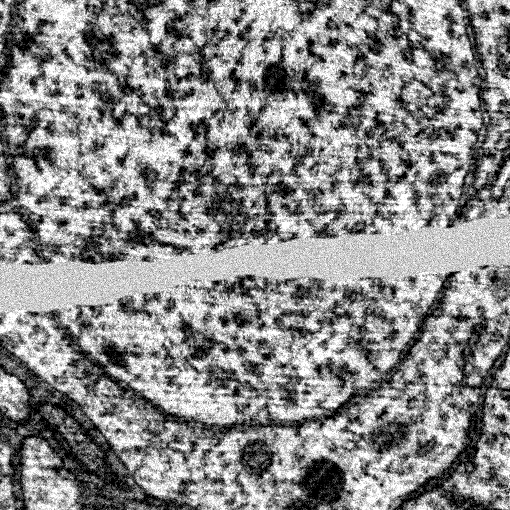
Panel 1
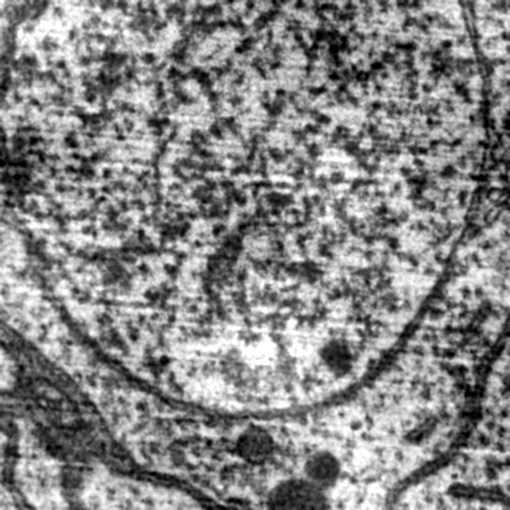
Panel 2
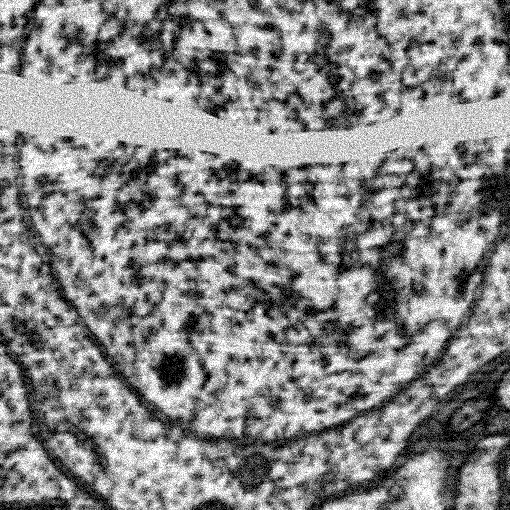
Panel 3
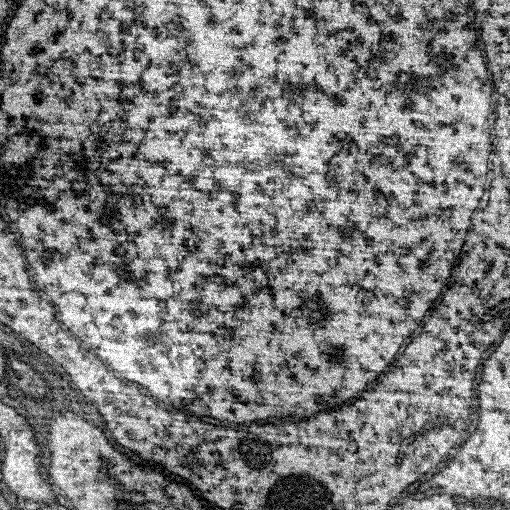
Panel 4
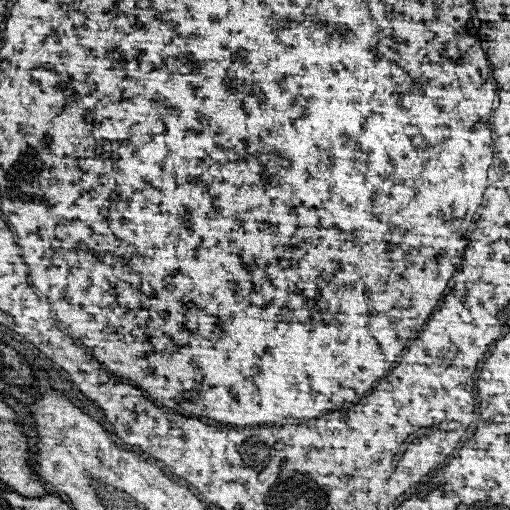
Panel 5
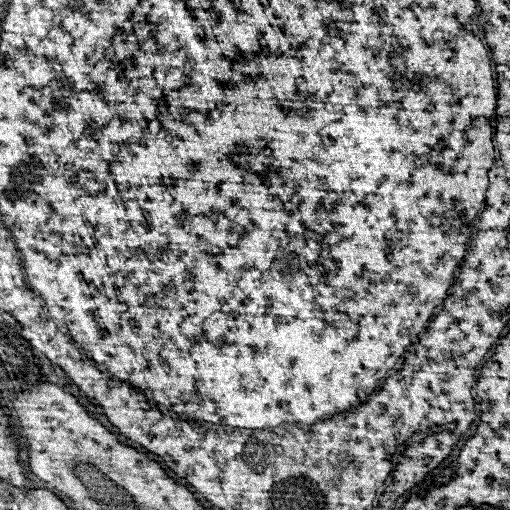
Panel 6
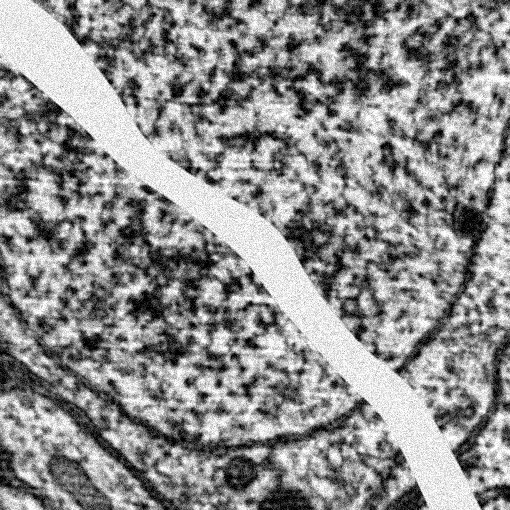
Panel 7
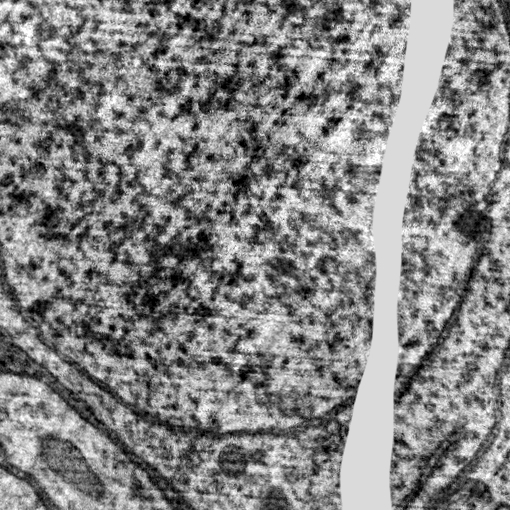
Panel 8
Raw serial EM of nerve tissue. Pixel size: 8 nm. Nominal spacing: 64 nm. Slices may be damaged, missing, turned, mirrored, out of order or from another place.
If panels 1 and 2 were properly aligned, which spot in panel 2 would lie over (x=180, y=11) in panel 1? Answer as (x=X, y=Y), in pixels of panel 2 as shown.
(x=183, y=35)

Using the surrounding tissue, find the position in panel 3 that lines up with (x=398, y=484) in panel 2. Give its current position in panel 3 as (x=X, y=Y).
(x=111, y=499)

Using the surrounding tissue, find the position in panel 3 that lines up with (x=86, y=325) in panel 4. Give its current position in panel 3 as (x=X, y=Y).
(x=422, y=355)

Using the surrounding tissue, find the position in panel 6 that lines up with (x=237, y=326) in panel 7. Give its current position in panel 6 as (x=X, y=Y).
(x=248, y=317)

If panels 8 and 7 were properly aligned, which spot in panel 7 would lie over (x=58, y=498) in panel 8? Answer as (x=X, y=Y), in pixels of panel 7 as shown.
(x=56, y=507)

